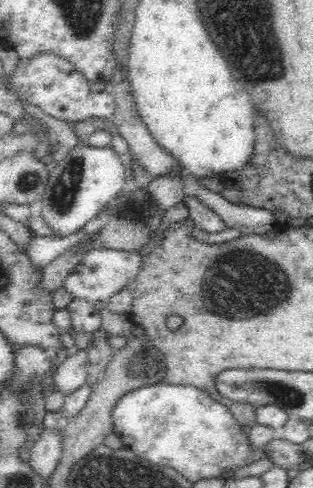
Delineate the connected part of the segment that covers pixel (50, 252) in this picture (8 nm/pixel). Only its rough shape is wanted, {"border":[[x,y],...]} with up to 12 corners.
{"border":[[88,228],[67,237],[31,235],[33,262],[51,262],[69,250]]}

